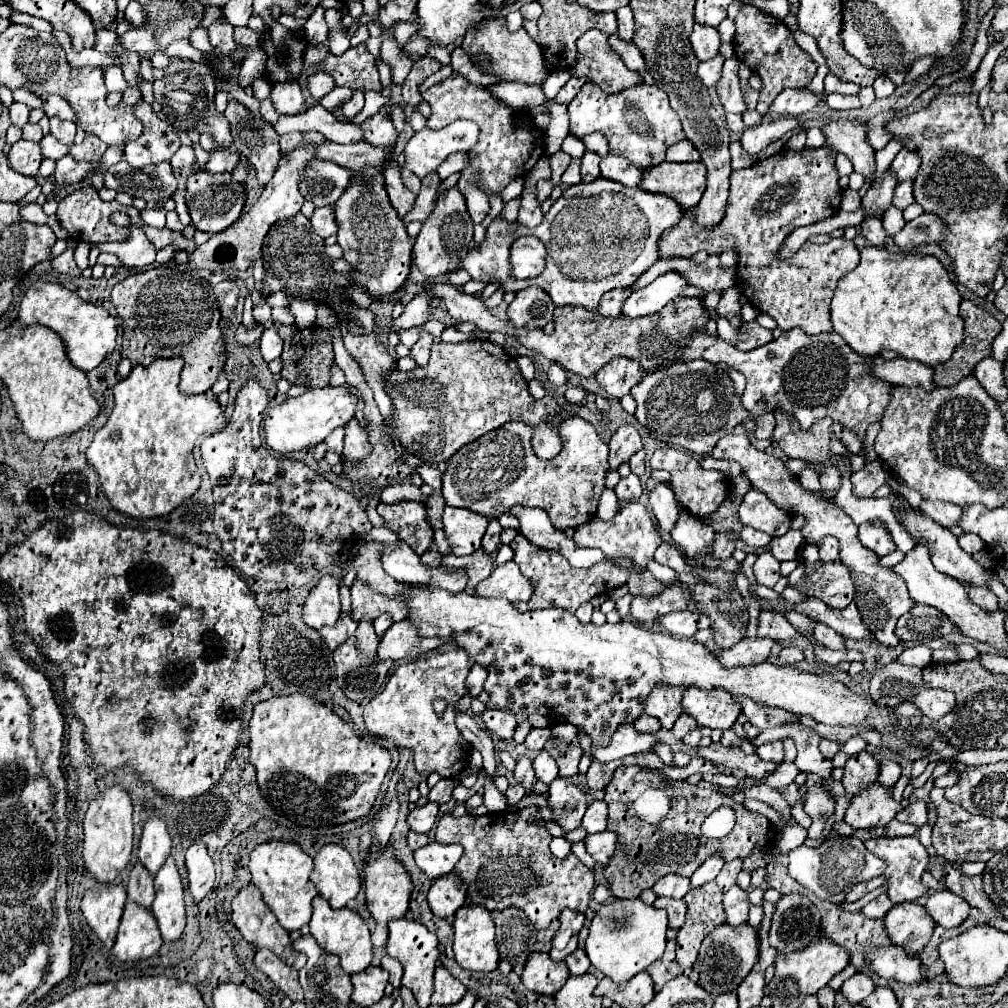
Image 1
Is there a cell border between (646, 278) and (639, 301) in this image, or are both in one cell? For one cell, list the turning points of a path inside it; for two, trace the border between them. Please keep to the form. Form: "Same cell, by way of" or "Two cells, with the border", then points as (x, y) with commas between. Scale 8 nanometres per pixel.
Two cells, with the border (633, 291), (637, 292), (645, 288), (658, 276), (669, 271), (676, 271), (685, 276), (688, 279), (689, 285)

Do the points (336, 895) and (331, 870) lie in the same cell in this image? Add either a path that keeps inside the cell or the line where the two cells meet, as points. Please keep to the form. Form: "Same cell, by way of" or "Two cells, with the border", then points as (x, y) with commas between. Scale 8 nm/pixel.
Same cell, by way of (332, 883)

